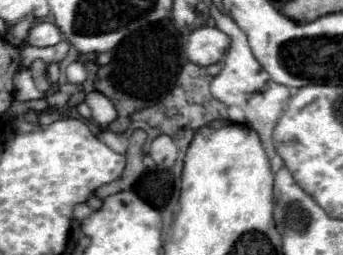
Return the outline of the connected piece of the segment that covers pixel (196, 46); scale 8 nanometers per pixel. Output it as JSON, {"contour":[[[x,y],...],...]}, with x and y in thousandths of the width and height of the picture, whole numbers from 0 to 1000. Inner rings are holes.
{"contour":[[[580,106],[551,129],[539,169],[545,231],[569,255],[621,255],[650,231],[668,192],[668,145],[633,106]]]}

